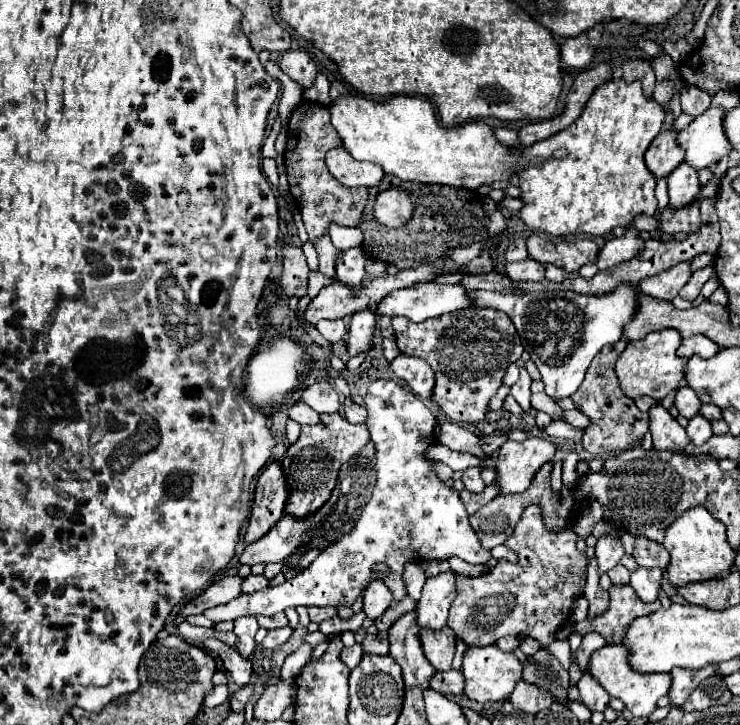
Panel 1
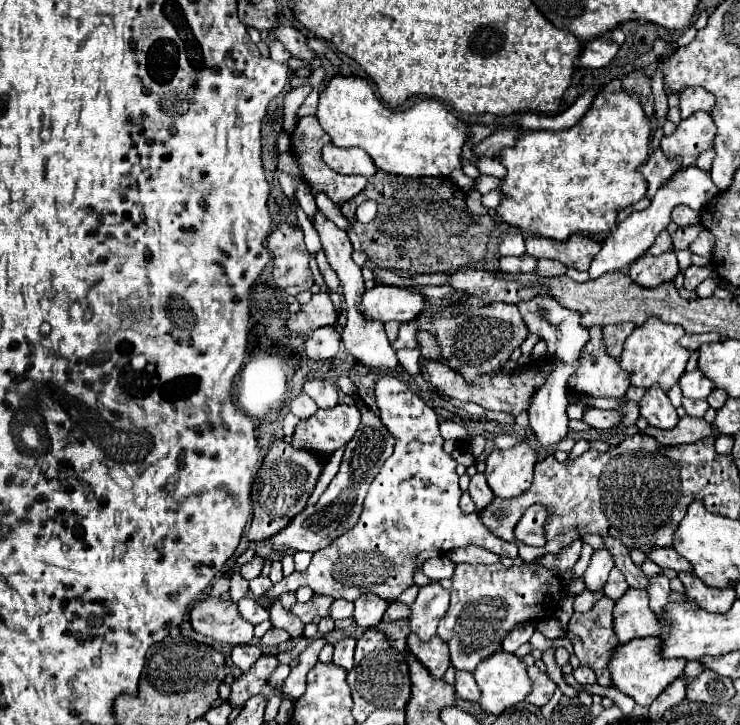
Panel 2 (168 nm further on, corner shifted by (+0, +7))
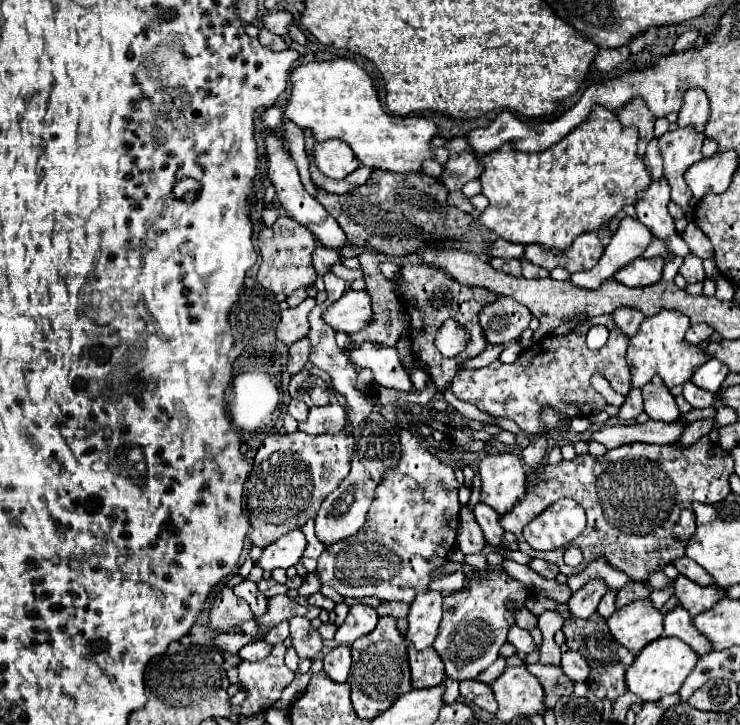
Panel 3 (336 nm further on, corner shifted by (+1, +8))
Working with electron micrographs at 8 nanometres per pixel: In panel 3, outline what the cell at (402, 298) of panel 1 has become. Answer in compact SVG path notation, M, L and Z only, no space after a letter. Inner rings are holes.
M348 289L344 293L344 297L340 297L340 301L332 303L332 307L326 309L324 317L334 331L356 333L356 331L368 327L374 319L372 297L368 295L366 289L362 289L362 291Z

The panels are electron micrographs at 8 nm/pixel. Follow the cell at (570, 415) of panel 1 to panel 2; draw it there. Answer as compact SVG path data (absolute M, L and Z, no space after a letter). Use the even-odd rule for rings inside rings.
M591 408L585 412L583 420L597 430L611 430L613 426L617 426L617 422L621 422L621 414L617 414L617 410Z

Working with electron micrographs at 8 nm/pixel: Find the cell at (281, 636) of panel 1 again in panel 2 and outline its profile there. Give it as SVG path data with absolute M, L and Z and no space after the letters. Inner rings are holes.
M271 628L269 632L265 632L265 636L261 638L261 644L263 646L279 646L281 642L289 640L289 632L287 630L281 630L281 628Z

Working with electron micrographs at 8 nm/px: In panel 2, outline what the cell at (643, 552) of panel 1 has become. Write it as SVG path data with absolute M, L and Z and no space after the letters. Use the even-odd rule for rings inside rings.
M655 548L649 554L649 560L659 564L661 568L673 568L675 572L681 572L681 570L691 572L691 568L693 568L691 562L687 562L683 556L679 556L673 548Z

